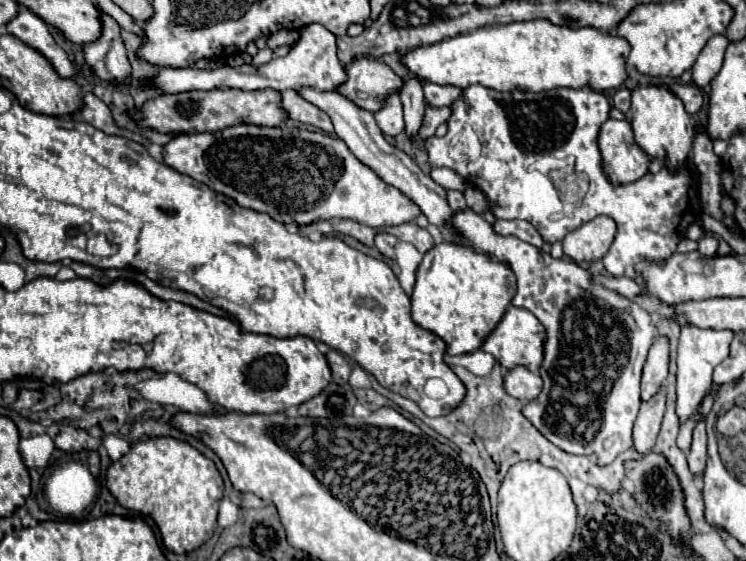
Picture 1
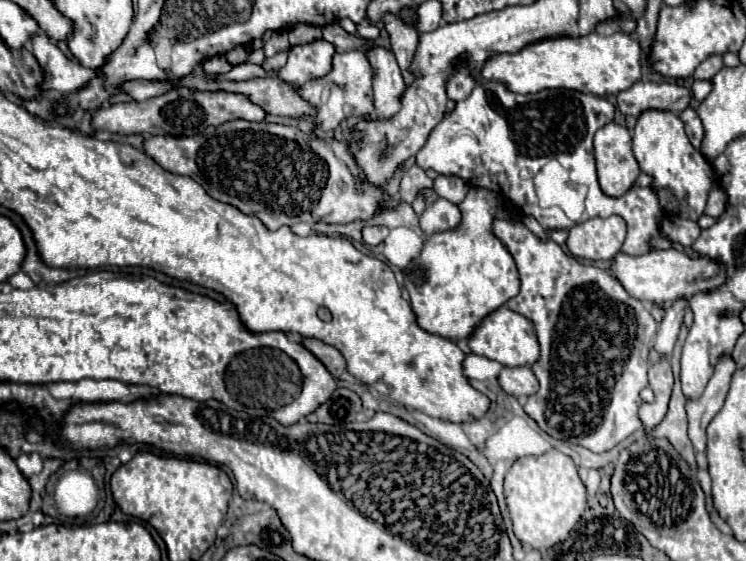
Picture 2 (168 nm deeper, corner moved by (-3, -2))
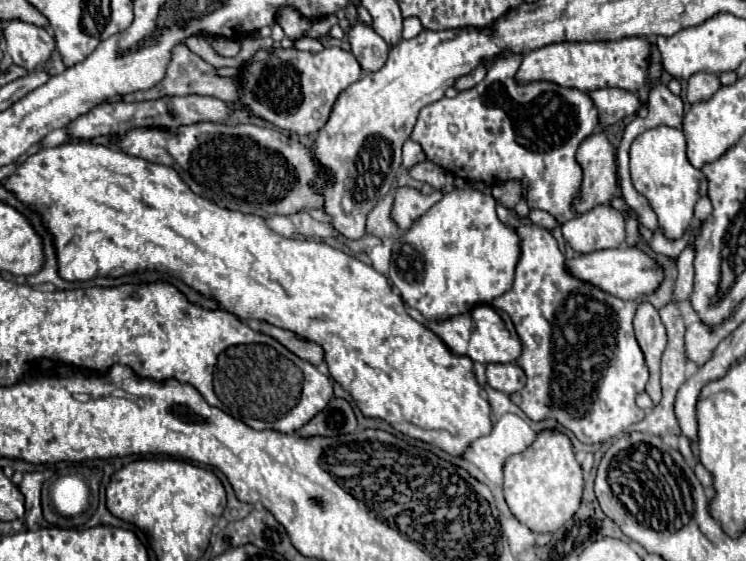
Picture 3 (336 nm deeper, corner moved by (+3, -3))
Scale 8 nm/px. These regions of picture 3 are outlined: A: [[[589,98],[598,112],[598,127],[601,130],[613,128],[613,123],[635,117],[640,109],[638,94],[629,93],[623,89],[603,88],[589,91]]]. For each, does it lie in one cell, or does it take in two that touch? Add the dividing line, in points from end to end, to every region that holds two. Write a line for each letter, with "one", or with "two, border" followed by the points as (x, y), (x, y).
A: one

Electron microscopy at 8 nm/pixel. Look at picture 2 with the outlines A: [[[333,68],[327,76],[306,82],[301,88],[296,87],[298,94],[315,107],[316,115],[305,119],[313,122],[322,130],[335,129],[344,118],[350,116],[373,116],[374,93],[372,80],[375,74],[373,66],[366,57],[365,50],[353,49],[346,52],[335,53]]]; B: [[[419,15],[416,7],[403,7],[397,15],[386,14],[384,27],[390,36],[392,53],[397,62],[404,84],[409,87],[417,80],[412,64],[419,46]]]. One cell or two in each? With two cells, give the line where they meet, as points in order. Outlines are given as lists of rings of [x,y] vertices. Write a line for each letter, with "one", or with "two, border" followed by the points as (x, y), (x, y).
A: one
B: two, border (395, 16), (410, 28), (417, 30)

